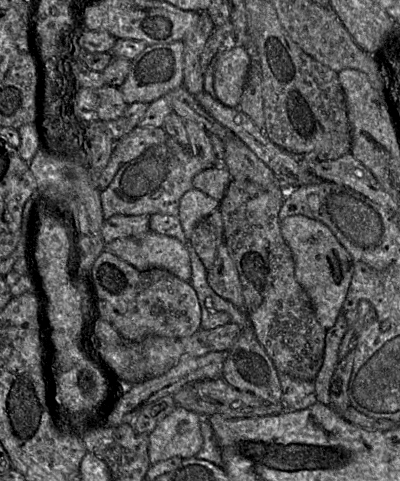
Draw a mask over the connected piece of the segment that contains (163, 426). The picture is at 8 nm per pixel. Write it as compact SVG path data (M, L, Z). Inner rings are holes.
M177 405L148 434L151 465L171 457L195 457L203 444L200 432L201 419L197 413Z

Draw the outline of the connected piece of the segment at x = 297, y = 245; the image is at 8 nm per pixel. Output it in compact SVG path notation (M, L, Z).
M303 215L289 216L280 222L280 231L293 255L295 279L309 297L318 323L327 330L342 311L353 275L352 257L318 220Z

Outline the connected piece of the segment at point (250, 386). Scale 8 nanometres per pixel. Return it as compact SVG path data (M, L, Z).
M249 324L234 344L226 351L227 356L220 378L241 392L249 392L270 403L280 402L282 395L278 370L262 345L258 342L253 328Z

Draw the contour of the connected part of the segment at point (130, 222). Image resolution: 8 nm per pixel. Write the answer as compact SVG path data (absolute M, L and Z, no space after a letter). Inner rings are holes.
M114 215L104 220L101 237L104 243L128 237L140 237L150 231L148 215Z

